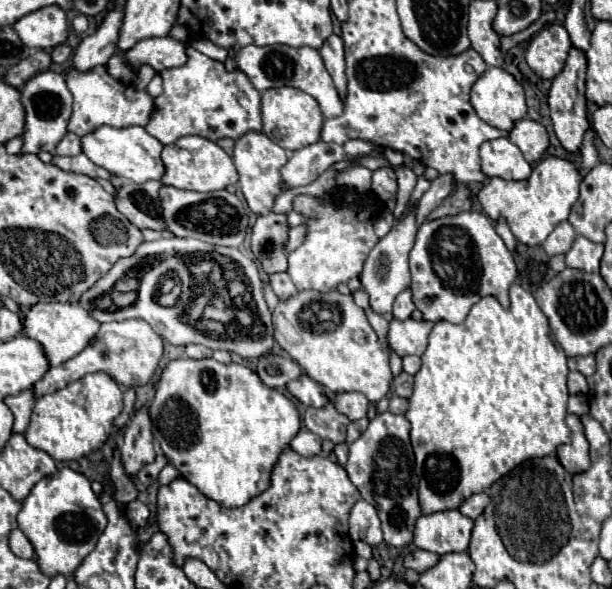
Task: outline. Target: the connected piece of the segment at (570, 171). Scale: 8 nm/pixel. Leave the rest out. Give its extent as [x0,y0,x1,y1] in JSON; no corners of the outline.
[477,155,583,247]

